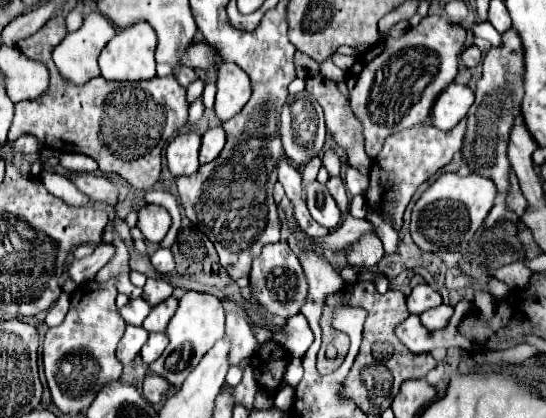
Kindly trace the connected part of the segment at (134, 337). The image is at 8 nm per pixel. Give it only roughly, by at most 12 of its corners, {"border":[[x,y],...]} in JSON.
{"border":[[127,326],[117,358],[129,364],[147,342],[143,326]]}

